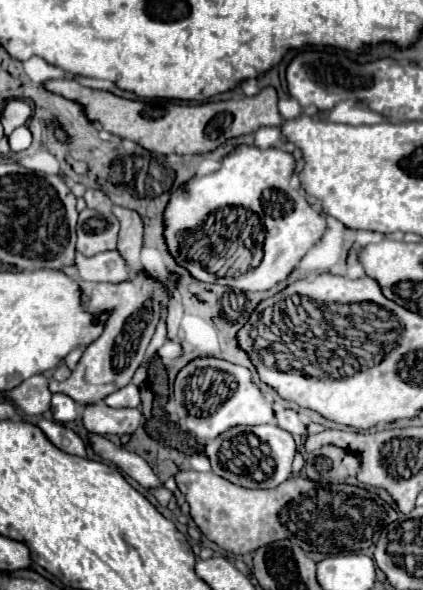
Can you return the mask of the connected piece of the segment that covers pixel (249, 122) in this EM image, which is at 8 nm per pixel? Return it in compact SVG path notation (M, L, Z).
M46 80L42 84L48 92L60 94L68 100L82 104L86 118L90 122L100 122L102 128L122 140L132 140L150 152L160 154L204 154L218 148L224 140L236 138L242 134L252 134L262 126L280 126L282 116L276 108L278 96L274 88L262 88L254 96L244 96L240 100L222 100L210 104L172 104L166 100L156 102L140 102L140 100L126 100L118 98L104 90L84 88L76 80Z

